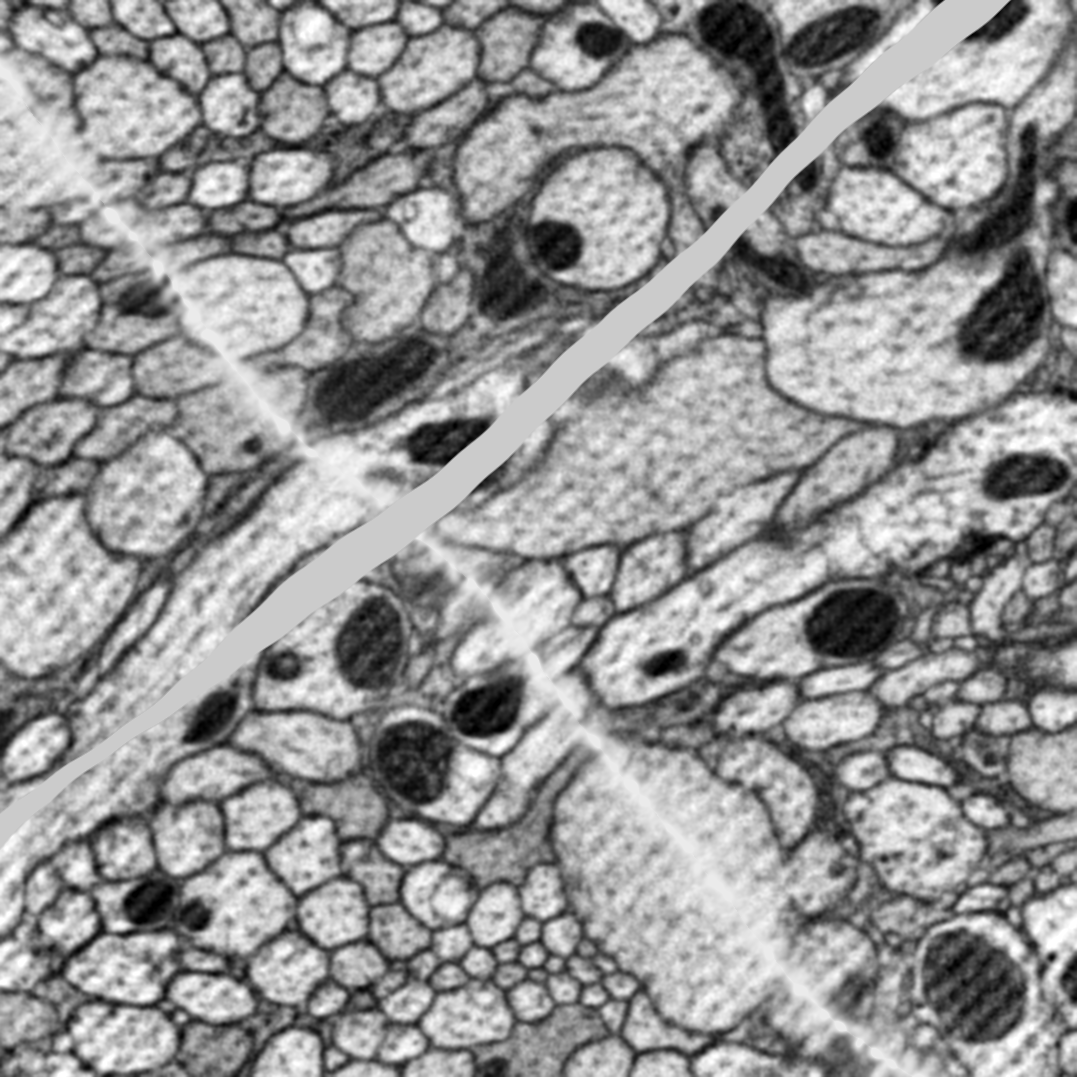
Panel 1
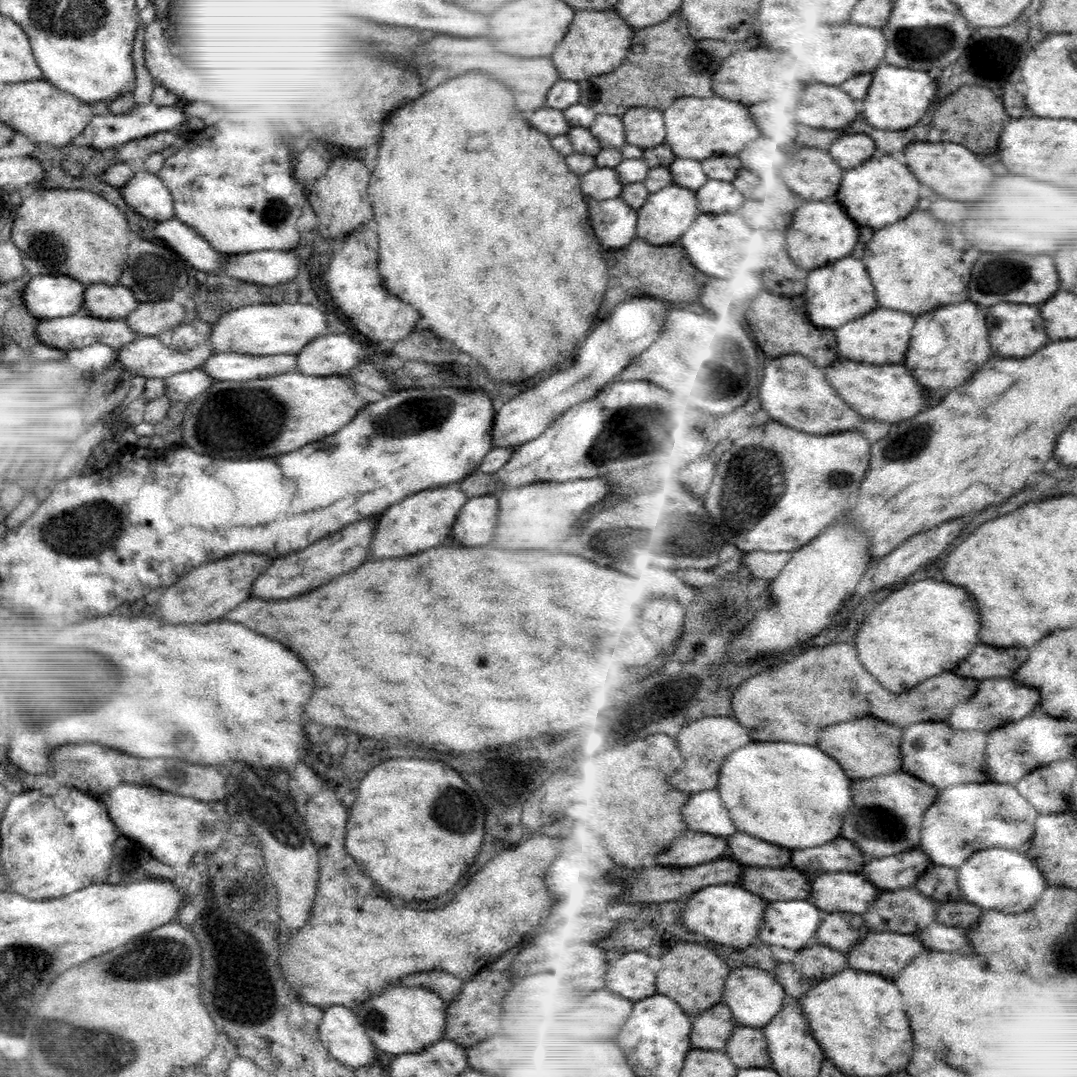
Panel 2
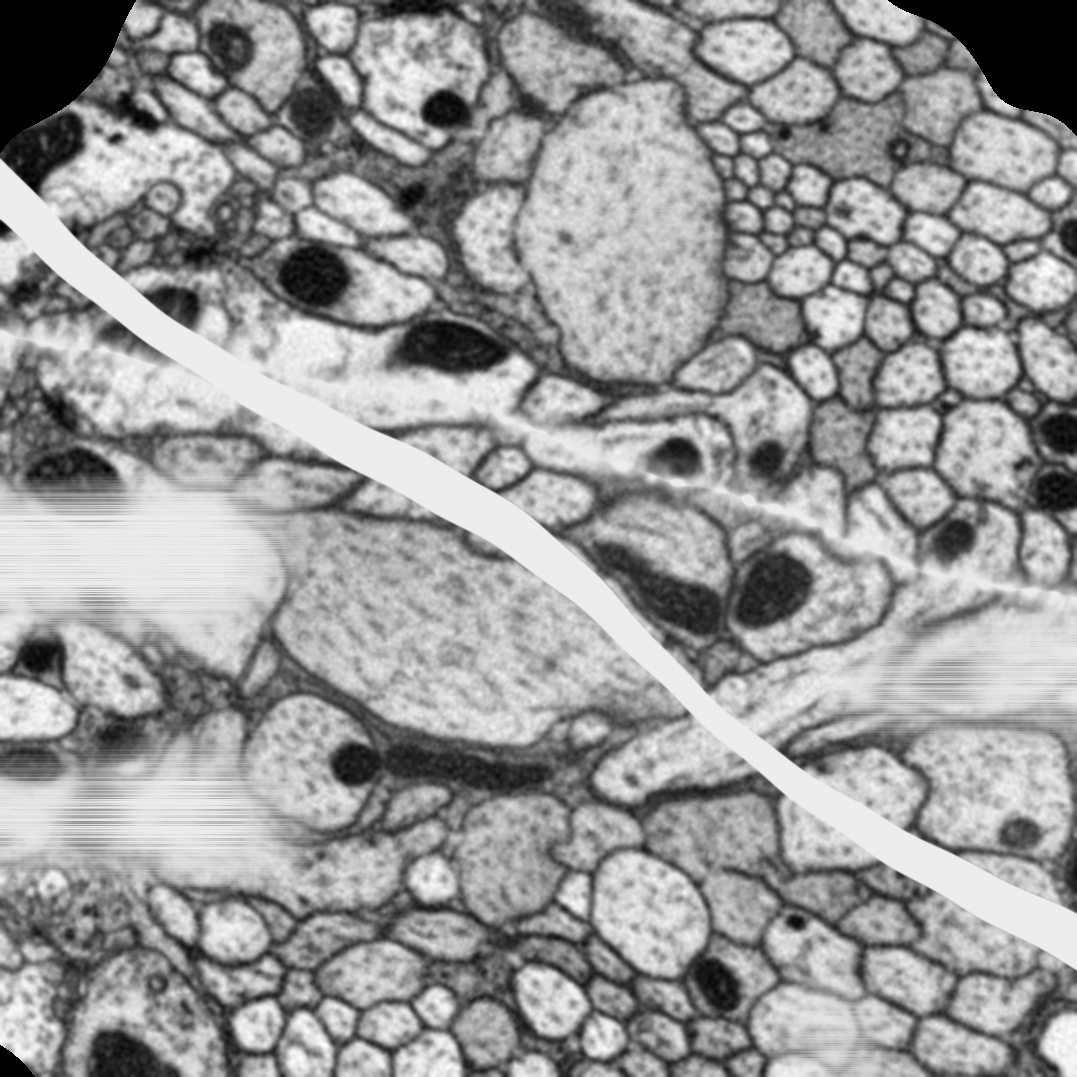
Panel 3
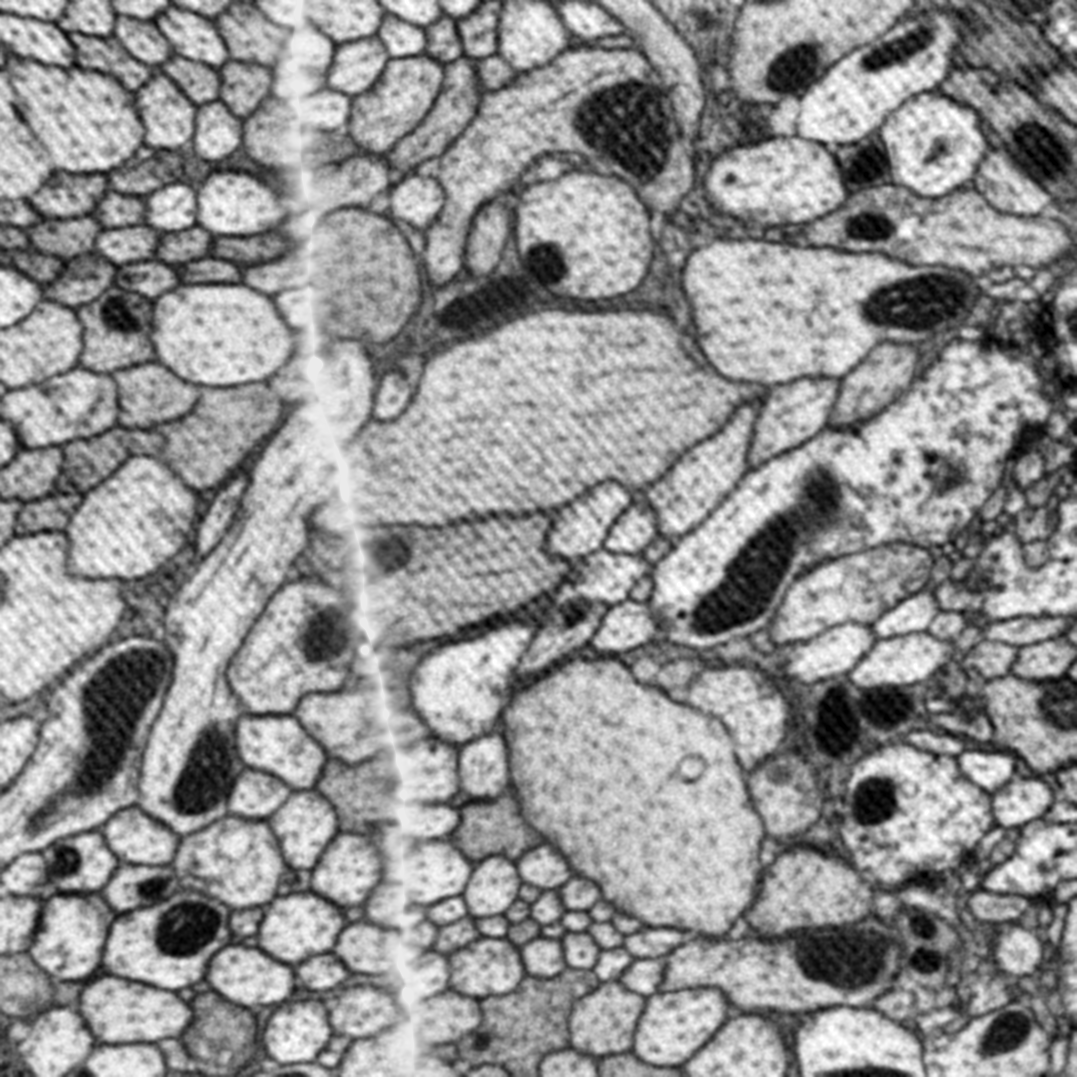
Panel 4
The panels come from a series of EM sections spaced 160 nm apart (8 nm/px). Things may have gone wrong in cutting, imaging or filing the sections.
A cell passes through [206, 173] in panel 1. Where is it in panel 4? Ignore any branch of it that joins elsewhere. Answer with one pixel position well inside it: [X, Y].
[174, 208]

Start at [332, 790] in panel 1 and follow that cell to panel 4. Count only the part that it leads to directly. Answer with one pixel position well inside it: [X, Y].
[359, 792]

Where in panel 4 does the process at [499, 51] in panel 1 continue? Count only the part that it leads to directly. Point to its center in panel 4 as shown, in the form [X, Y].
[458, 103]

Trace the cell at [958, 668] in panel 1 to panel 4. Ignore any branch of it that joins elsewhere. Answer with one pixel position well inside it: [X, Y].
[1029, 630]

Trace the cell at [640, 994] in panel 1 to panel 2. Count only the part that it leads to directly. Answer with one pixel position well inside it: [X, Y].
[530, 78]

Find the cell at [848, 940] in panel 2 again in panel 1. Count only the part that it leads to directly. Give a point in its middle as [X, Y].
[167, 189]

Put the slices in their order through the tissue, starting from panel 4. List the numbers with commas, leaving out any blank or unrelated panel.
4, 3, 2, 1

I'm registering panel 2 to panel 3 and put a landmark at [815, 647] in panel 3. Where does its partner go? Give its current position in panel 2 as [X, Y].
[825, 517]

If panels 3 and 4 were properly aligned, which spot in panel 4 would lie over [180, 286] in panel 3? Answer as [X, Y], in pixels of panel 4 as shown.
[966, 497]

